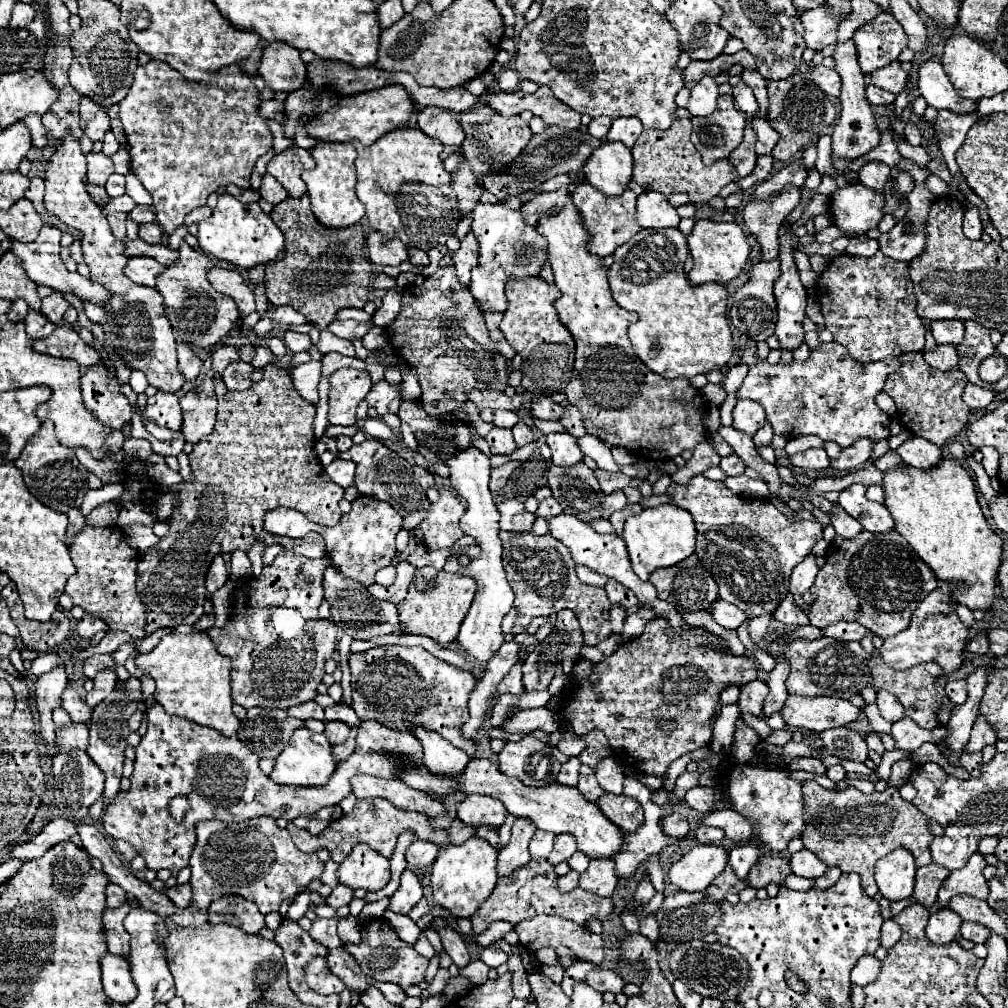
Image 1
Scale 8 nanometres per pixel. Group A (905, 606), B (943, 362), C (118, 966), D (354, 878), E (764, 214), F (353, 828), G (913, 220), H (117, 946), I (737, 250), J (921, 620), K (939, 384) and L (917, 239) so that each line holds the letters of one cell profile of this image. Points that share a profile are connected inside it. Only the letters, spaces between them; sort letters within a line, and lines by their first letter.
A
B
C
D
E
F
G L
H
I
J
K

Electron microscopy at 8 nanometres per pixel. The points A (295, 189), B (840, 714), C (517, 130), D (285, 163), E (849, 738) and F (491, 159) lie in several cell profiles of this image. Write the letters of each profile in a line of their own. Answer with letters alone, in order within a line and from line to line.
A D
B
C F
E

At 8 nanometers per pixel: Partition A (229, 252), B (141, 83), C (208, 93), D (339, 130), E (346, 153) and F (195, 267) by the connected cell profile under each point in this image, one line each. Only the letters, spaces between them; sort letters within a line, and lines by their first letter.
A
B C
D
E
F

